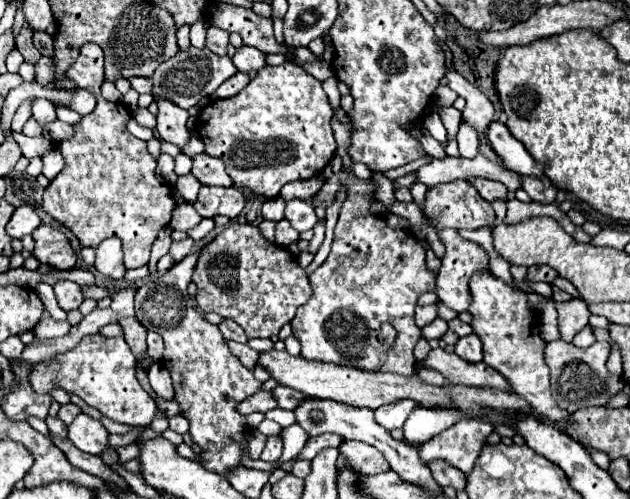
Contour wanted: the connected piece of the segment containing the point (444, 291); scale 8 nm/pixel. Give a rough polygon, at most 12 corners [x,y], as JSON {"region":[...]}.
{"region":[[456,229],[438,231],[446,243],[436,295],[458,313],[472,303],[468,283],[490,273],[482,245]]}

